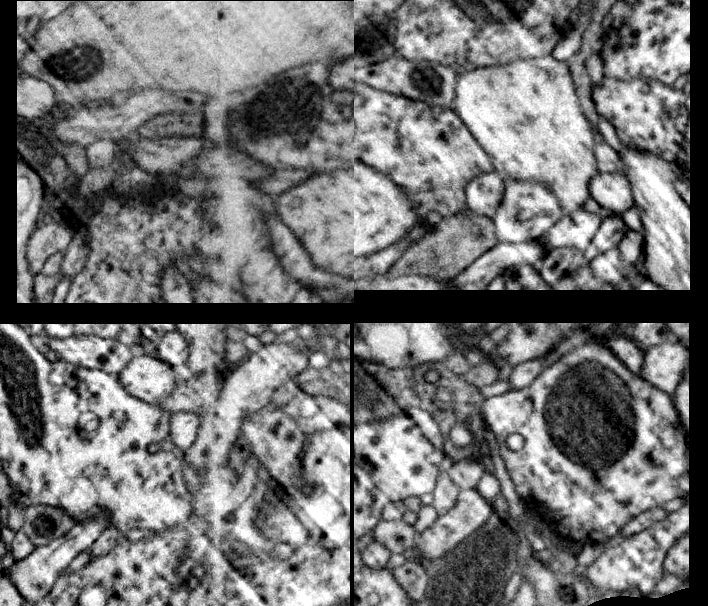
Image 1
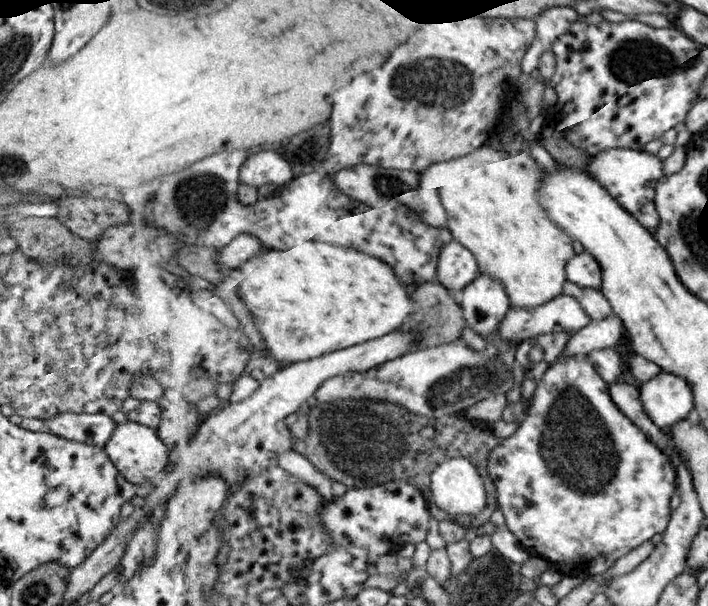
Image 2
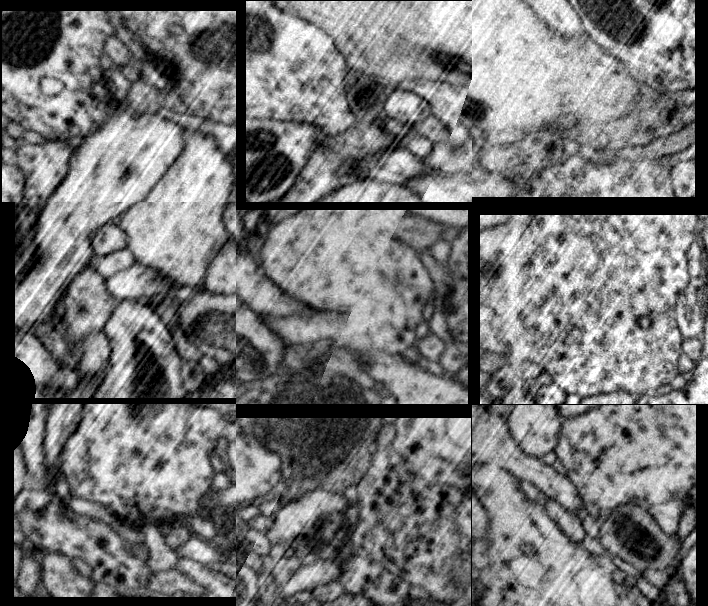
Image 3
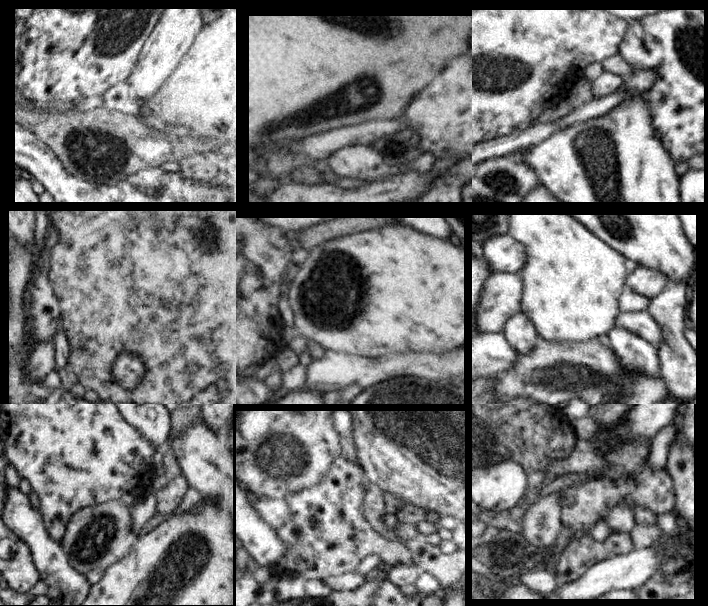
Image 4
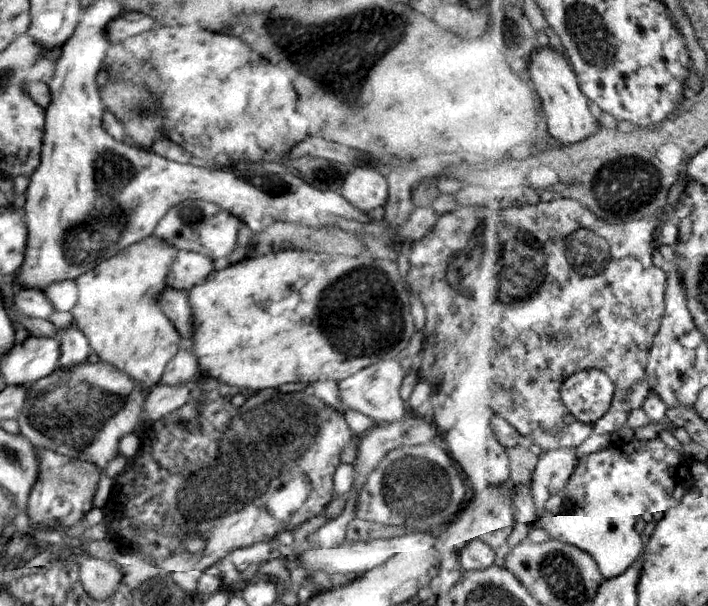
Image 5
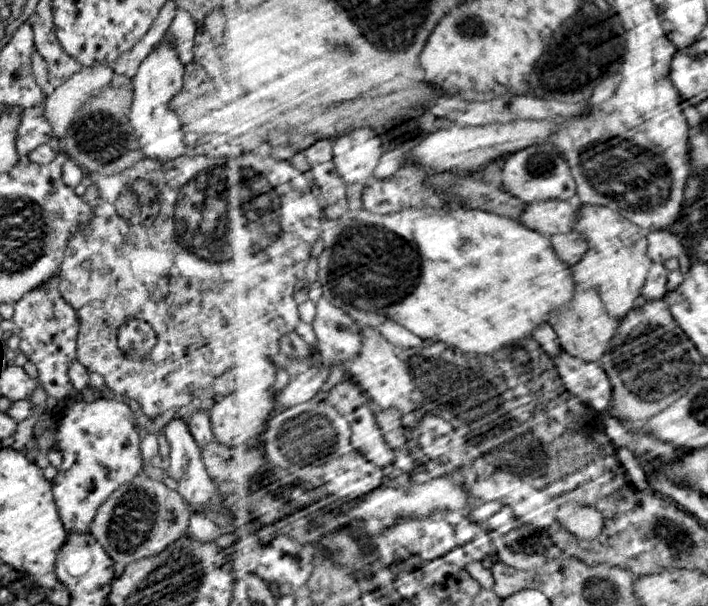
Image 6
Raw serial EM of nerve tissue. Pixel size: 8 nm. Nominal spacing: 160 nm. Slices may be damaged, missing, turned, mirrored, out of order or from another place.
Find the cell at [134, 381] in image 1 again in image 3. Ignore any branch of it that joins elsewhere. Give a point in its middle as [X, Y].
[536, 423]

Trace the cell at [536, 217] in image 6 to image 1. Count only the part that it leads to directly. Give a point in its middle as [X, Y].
[484, 197]

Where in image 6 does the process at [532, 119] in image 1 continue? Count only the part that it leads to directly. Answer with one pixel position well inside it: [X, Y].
[611, 276]

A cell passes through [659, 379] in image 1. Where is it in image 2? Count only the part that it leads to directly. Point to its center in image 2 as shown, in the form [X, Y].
[666, 399]

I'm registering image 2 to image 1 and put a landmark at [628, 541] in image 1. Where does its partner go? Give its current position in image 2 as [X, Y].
[624, 579]

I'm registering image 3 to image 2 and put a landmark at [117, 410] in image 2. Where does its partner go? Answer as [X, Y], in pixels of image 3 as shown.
[577, 383]

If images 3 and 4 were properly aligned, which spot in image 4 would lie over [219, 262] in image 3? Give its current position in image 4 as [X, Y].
[529, 308]

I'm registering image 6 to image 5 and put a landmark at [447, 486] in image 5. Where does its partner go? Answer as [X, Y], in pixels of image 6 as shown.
[276, 437]

